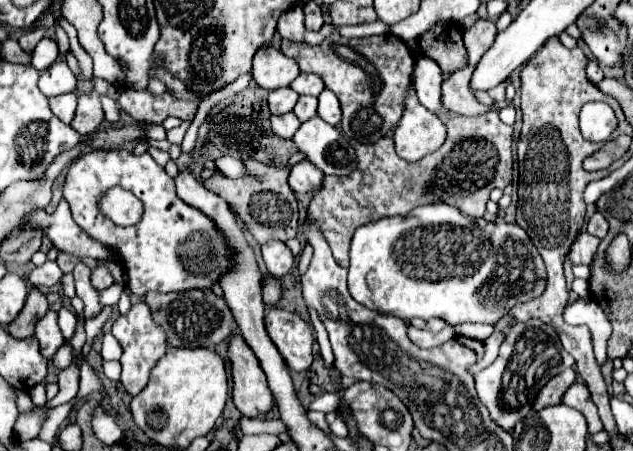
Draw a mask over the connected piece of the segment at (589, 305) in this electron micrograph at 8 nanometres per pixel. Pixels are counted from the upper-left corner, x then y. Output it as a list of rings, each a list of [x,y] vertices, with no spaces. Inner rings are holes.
[[[587,296],[587,298],[581,298],[579,302],[569,304],[569,308],[565,310],[565,322],[573,326],[583,324],[589,328],[595,358],[599,364],[603,364],[607,360],[605,346],[611,336],[611,322],[605,316],[603,308],[597,304],[597,300],[593,300],[593,296]]]

